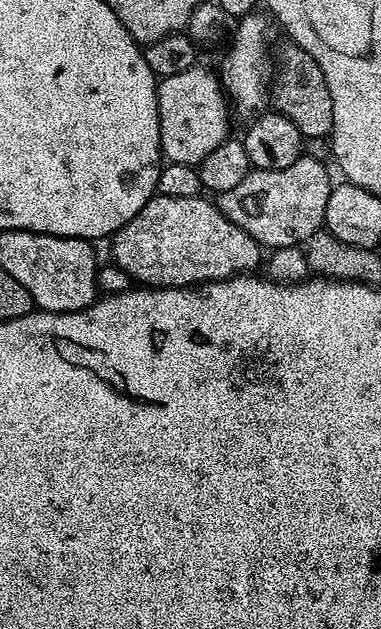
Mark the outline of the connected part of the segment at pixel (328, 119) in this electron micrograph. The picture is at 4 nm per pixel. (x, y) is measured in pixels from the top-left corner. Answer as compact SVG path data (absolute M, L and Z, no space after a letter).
M295 43L280 53L280 66L275 66L274 80L270 85L270 101L275 112L282 114L305 139L312 137L327 138L334 127L334 99L330 99L330 87L326 87L326 75L322 75L322 67Z

